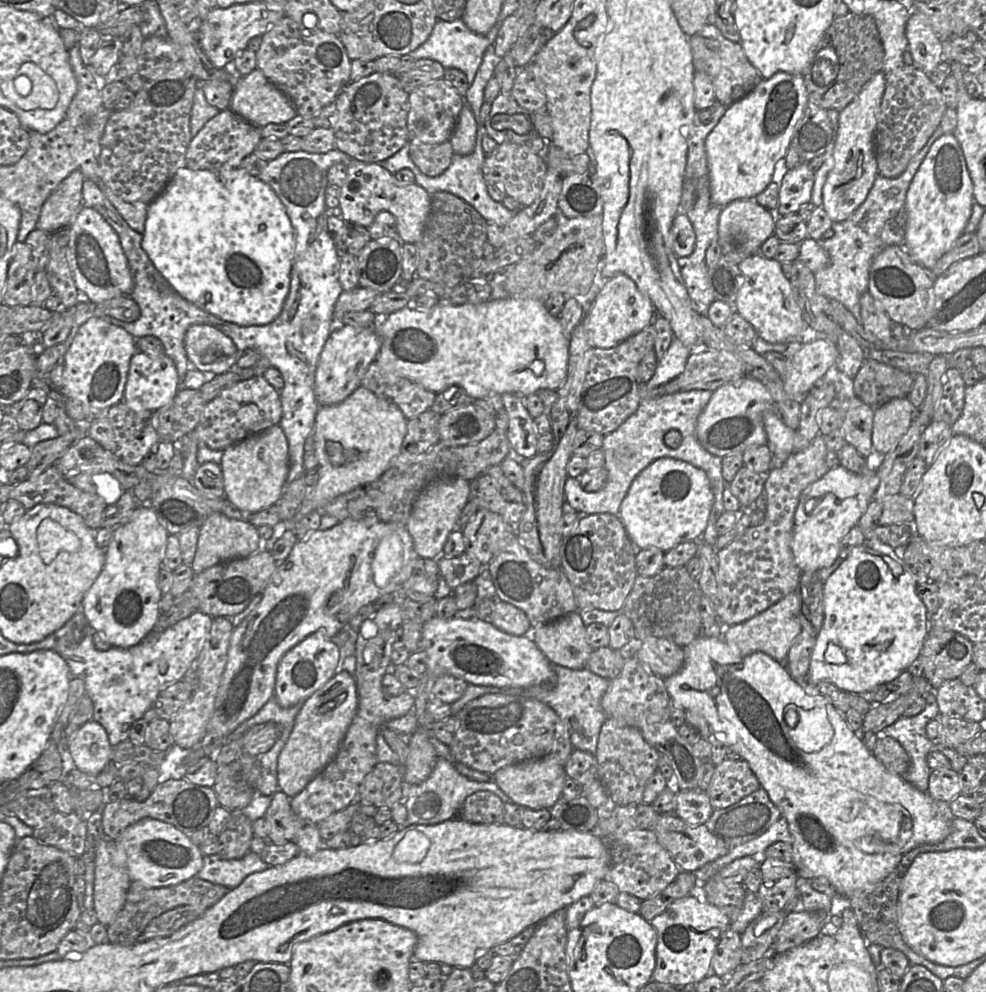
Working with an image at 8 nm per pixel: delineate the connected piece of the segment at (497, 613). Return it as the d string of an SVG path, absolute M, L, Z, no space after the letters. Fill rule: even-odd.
M495 597L488 622L499 630L514 636L530 635L532 631L532 626L521 609L500 601L497 597Z

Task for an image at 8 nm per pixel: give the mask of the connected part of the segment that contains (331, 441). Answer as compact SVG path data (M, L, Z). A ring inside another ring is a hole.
M362 386L339 404L320 406L313 431L314 454L318 461L316 468L318 480L313 487L308 489L294 517L284 522L284 527L295 531L297 523L309 512L317 510L321 513L322 508L337 496L380 478L390 467L391 460L400 453L403 439L407 433L407 422L408 419L395 403L377 396Z

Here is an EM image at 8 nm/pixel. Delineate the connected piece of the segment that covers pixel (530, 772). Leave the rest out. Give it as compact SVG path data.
M545 756L505 766L493 775L493 781L510 797L513 803L532 810L539 810L550 809L562 796L566 777L565 767L557 757Z

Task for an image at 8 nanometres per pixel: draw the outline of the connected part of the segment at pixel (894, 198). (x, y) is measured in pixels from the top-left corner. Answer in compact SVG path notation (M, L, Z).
M940 126L933 132L925 146L910 160L905 171L896 178L878 174L865 201L845 221L832 222L820 240L816 240L829 256L829 264L814 273L819 294L834 299L861 323L860 297L868 291L869 269L874 257L891 245L904 246L906 235L906 194L919 166L932 144L944 134Z

